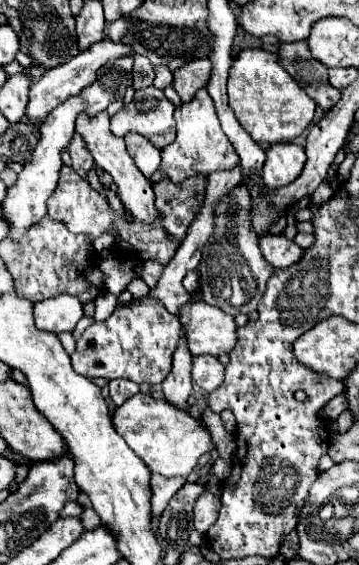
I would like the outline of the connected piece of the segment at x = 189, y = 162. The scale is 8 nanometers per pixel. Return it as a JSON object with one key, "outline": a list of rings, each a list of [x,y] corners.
{"outline":[[[200,89],[200,93],[190,103],[182,103],[176,109],[174,117],[178,123],[178,135],[174,143],[162,149],[160,169],[154,173],[154,177],[150,177],[150,181],[160,181],[162,177],[170,177],[174,183],[178,183],[198,173],[210,175],[212,171],[232,169],[234,165],[240,163],[238,153],[234,153],[234,147],[230,145],[226,133],[222,133],[218,115],[214,111],[214,103],[210,101],[210,95],[206,89]]]}

